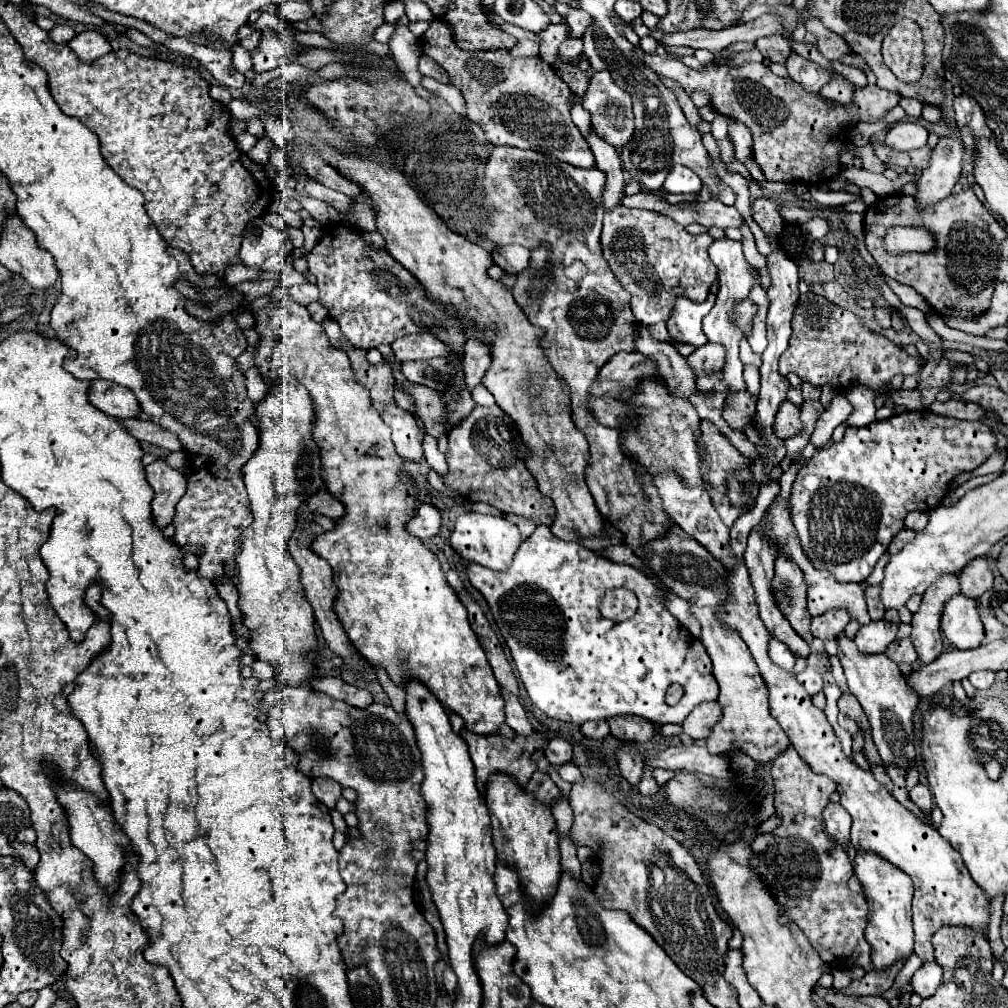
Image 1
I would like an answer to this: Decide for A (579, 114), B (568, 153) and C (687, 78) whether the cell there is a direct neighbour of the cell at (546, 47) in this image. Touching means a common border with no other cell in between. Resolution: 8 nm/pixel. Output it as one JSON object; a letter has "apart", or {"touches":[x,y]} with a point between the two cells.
{"A":"apart","B":{"touches":[545,60]},"C":"apart"}

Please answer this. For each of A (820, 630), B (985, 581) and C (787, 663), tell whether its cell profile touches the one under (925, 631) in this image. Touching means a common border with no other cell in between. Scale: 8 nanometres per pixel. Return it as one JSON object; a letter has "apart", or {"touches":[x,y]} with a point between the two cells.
{"A":"apart","B":{"touches":[959,583]},"C":"apart"}

